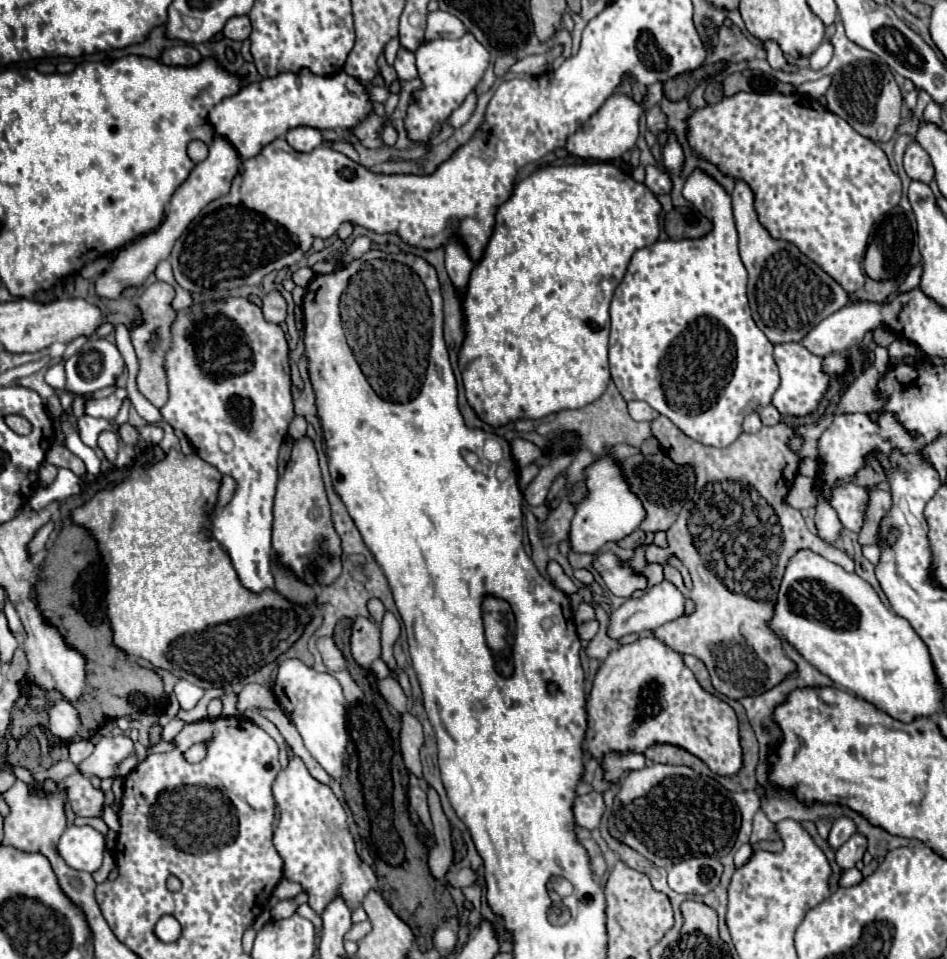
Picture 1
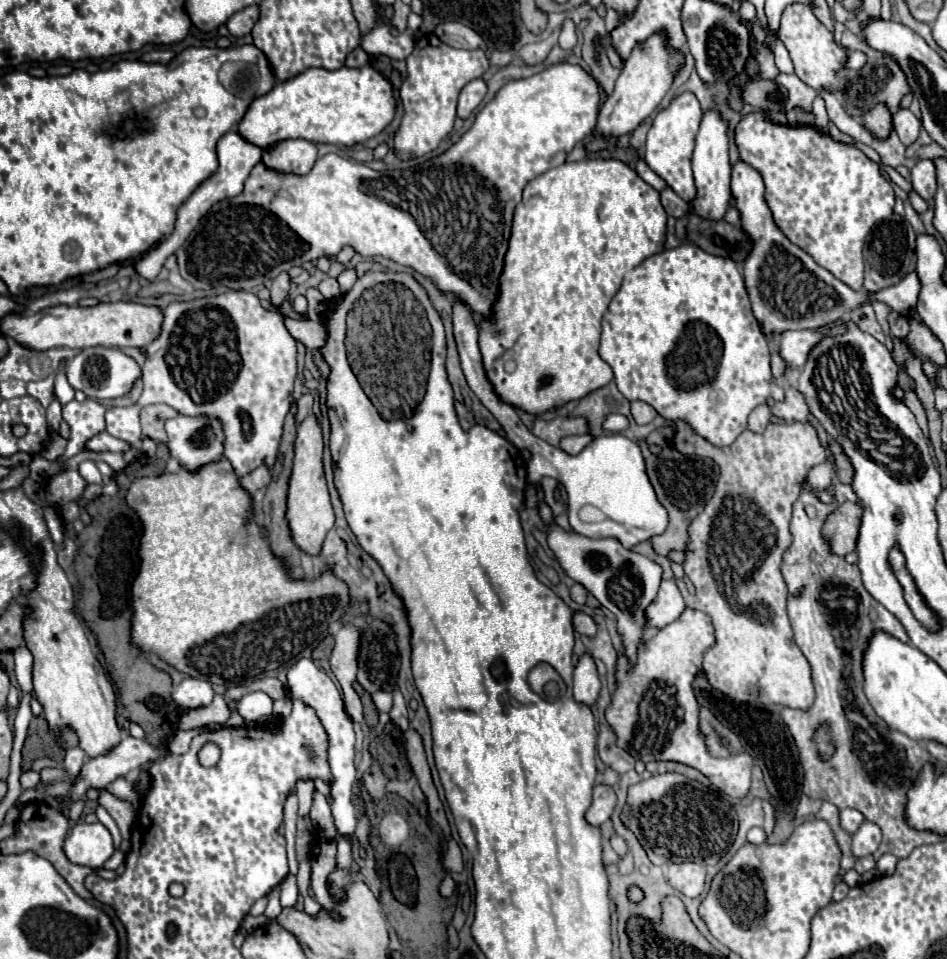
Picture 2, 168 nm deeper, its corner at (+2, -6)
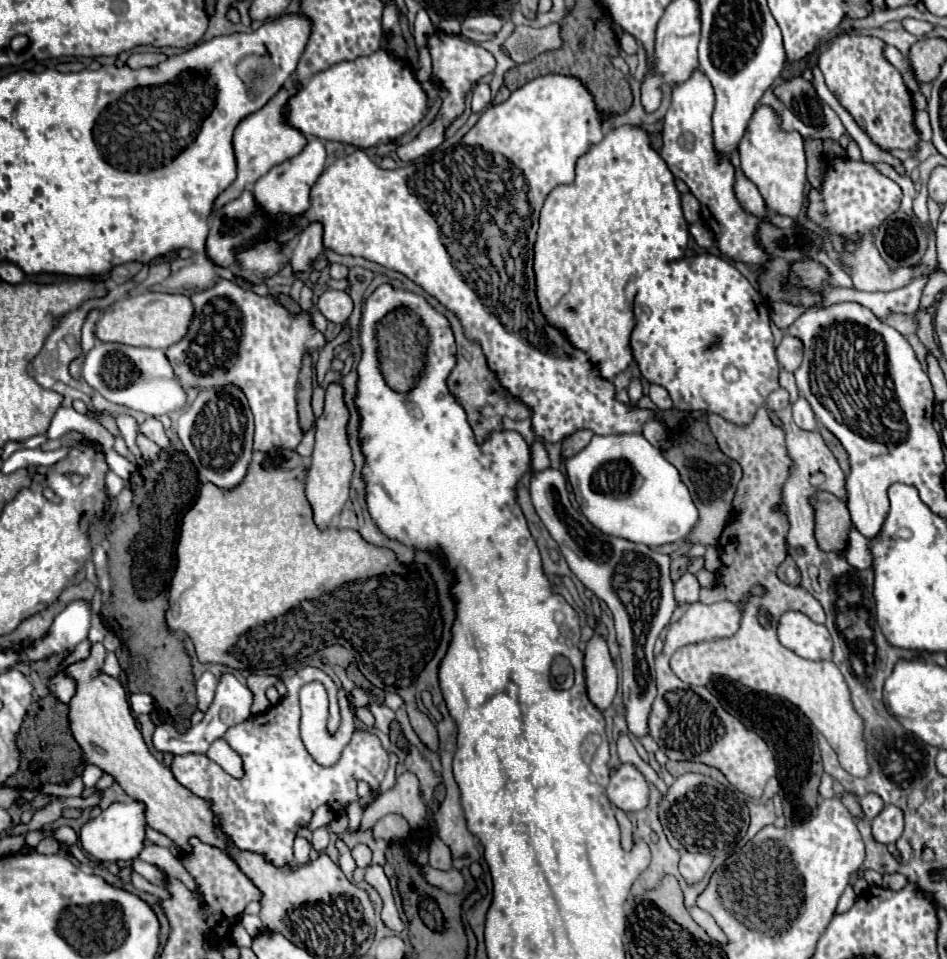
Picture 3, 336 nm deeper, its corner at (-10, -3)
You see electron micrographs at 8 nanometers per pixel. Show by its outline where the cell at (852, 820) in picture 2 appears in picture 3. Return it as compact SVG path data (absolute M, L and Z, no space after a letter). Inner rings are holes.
M874 792L866 794L860 798L860 804L862 804L862 810L864 814L872 820L874 816L878 816L878 812L884 808L884 800L880 800L880 796L876 796Z

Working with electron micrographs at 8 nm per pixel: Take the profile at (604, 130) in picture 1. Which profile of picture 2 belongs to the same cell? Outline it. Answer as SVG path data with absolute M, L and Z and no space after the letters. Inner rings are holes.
M652 35L644 45L638 45L626 59L624 69L616 81L614 93L604 101L598 113L596 127L592 129L592 135L610 139L632 133L658 107L666 91L670 89L674 73L680 69L680 65L682 65L682 53L670 51L662 35Z

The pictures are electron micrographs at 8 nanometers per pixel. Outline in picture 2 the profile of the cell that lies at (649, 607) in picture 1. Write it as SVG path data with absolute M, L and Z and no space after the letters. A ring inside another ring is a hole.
M662 581L656 599L648 605L648 611L644 611L644 615L648 615L648 627L656 627L656 629L666 627L668 623L676 621L682 615L684 607L686 605L682 601L676 583Z

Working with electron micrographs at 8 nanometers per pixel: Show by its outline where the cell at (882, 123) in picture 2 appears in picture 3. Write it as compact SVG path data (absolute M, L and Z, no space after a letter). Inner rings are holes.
M842 34L834 38L822 52L818 68L826 78L826 86L838 98L842 108L882 150L918 150L918 130L914 126L914 102L900 72L884 58L884 42L872 36Z

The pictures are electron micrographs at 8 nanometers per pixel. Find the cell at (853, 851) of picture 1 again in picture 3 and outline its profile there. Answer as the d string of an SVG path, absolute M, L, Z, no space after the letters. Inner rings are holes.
M886 806L874 820L872 820L874 838L882 844L896 842L904 832L904 812L896 806Z

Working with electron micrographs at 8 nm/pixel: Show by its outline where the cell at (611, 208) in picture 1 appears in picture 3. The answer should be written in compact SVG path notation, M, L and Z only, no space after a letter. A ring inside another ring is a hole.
M626 124L626 126L620 126L620 128L614 128L606 134L606 138L592 146L590 152L586 156L582 156L576 164L576 180L570 184L570 186L560 186L560 188L554 188L544 206L542 206L542 212L540 212L540 228L538 228L538 238L536 238L536 244L534 244L534 272L536 272L536 294L538 294L538 302L540 302L540 308L542 308L542 314L548 318L548 322L560 330L564 330L564 334L568 336L568 340L584 350L594 364L600 366L600 374L608 380L612 380L616 374L624 372L628 368L628 364L632 362L632 348L630 348L630 334L634 330L634 296L636 296L636 286L634 286L634 280L636 280L636 272L640 268L646 268L646 266L652 266L654 262L660 262L660 260L680 260L686 252L686 246L688 246L688 222L684 220L684 214L682 214L682 206L680 206L680 192L676 188L676 182L674 182L674 174L668 170L668 164L662 160L662 156L650 146L650 136L648 132L642 128L642 126L632 126L632 124Z

